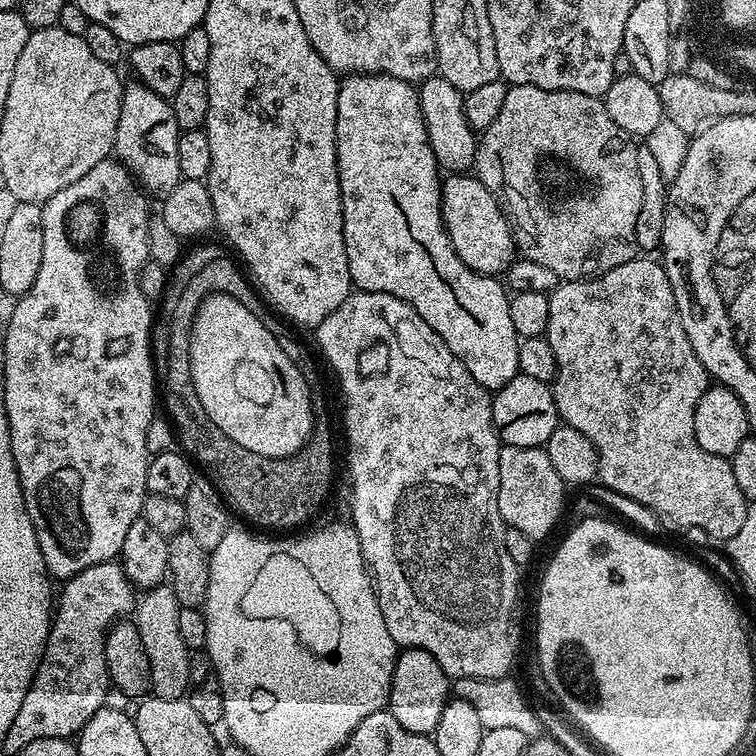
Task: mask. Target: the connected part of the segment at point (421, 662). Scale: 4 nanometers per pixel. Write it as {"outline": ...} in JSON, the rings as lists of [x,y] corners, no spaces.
{"outline":[[[406,648],[397,655],[390,682],[387,711],[392,712],[394,718],[398,718],[404,729],[414,734],[432,736],[438,726],[438,718],[442,718],[442,710],[448,705],[449,699],[450,677],[442,670],[442,666],[438,666],[438,662],[434,662],[430,654],[426,654],[426,650]]]}

